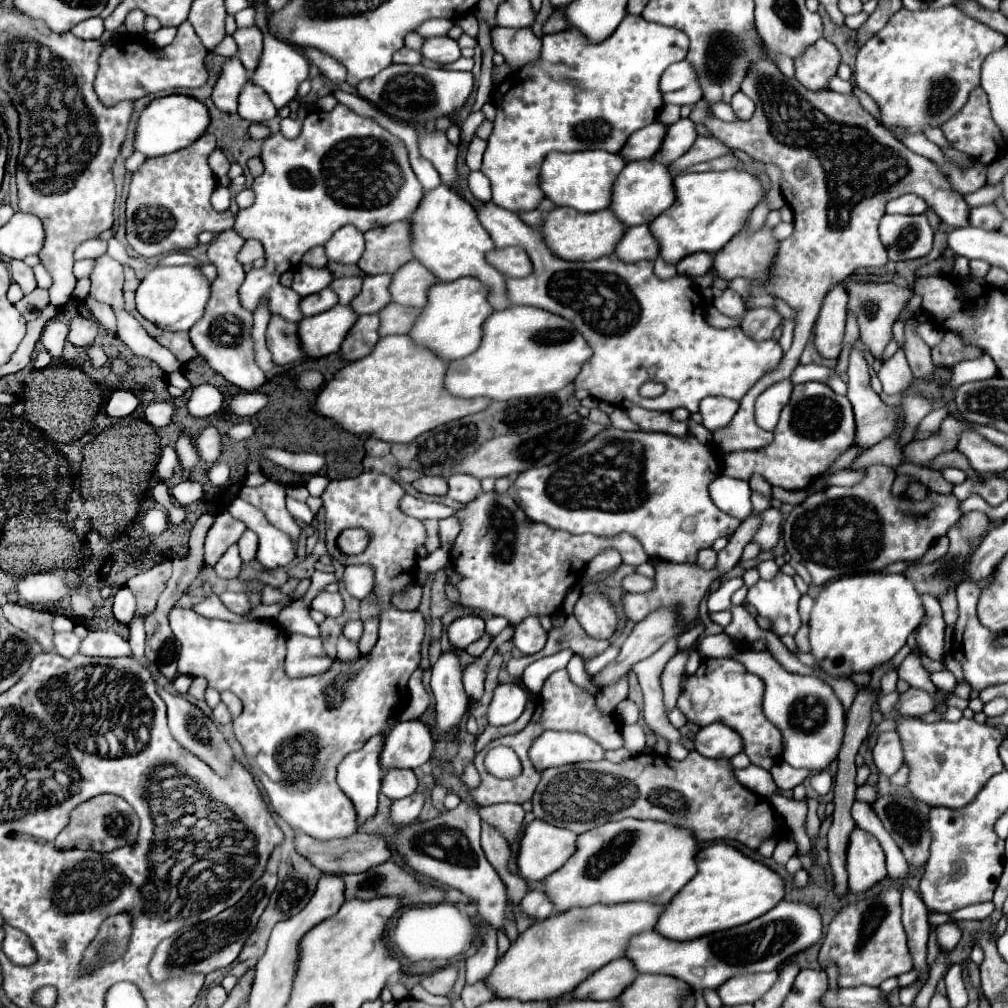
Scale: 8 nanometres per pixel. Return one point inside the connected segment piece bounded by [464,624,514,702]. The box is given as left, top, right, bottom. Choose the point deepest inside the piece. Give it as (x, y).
(474, 675)

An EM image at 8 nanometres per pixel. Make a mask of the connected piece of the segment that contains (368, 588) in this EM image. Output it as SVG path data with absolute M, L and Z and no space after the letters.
M358 564L358 566L346 566L346 572L344 572L344 584L346 584L346 590L362 600L366 596L370 596L372 592L372 586L374 586L374 568L368 566L368 564Z

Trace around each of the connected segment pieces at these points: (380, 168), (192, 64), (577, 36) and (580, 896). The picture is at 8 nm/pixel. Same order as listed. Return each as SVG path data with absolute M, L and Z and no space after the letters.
M338 104L334 110L324 112L324 116L318 110L310 112L304 118L300 136L294 140L284 138L282 132L268 136L263 141L260 158L264 164L264 174L254 178L252 184L252 190L256 194L256 202L248 210L252 218L236 218L234 230L242 238L256 238L264 244L266 264L264 268L248 270L246 280L240 288L240 300L244 302L244 308L254 312L260 298L266 296L270 300L272 314L280 314L290 322L300 322L304 318L299 308L302 297L291 288L282 286L282 272L291 270L293 264L298 267L304 252L314 246L326 244L328 238L346 224L356 224L360 232L368 232L376 226L388 226L392 222L408 218L408 214L420 204L424 190L408 164L404 144L374 120L360 118L358 114L350 112L344 104Z
M184 22L178 28L176 42L164 48L150 46L144 38L124 36L118 38L112 46L108 46L108 50L104 50L104 54L100 56L94 90L104 106L114 106L122 100L138 100L146 94L156 94L162 90L200 88L208 80L208 72L204 66L206 54L208 50L204 50L190 22Z
M628 14L618 30L600 44L588 42L588 38L576 28L544 36L540 58L526 64L516 74L510 74L494 88L496 120L480 168L492 184L492 202L510 212L536 210L544 200L540 166L548 152L578 152L592 148L620 152L630 134L656 120L656 114L664 106L660 76L670 64L684 60L687 54L688 36L682 30L646 22L642 16L634 14Z
M634 820L608 822L578 836L578 848L568 862L544 880L544 892L552 898L556 912L596 902L656 902L668 904L676 892L690 882L696 868L698 842L690 830L670 822Z

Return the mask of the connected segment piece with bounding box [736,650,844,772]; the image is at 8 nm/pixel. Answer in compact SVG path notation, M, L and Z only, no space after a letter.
M744 650L738 652L736 658L746 666L748 672L758 674L766 684L762 710L764 716L782 732L782 762L794 768L806 768L810 772L828 768L828 764L836 760L844 736L844 708L832 686L818 676L786 672L768 650Z

